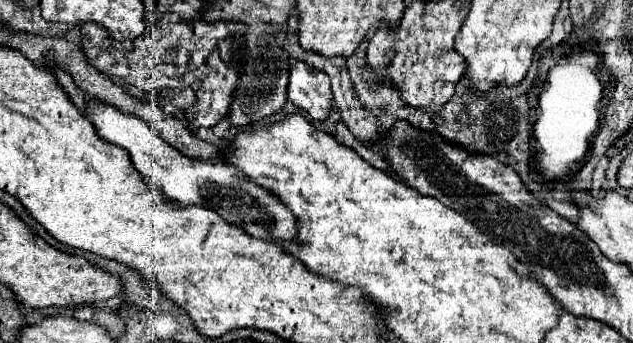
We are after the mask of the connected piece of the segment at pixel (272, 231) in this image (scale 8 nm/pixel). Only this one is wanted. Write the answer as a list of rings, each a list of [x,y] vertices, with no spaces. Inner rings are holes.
[[[88,99],[84,113],[94,123],[98,135],[118,147],[124,147],[130,153],[132,165],[148,181],[160,187],[168,199],[178,201],[182,205],[210,207],[212,211],[222,215],[222,219],[226,219],[228,223],[242,227],[248,235],[264,241],[294,243],[294,239],[298,239],[294,213],[286,205],[282,205],[276,195],[272,195],[268,189],[258,187],[234,165],[228,165],[224,161],[200,161],[200,159],[186,157],[174,151],[174,147],[166,145],[162,139],[158,139],[158,133],[148,123],[142,123],[142,119],[134,115],[122,113],[112,105]]]

